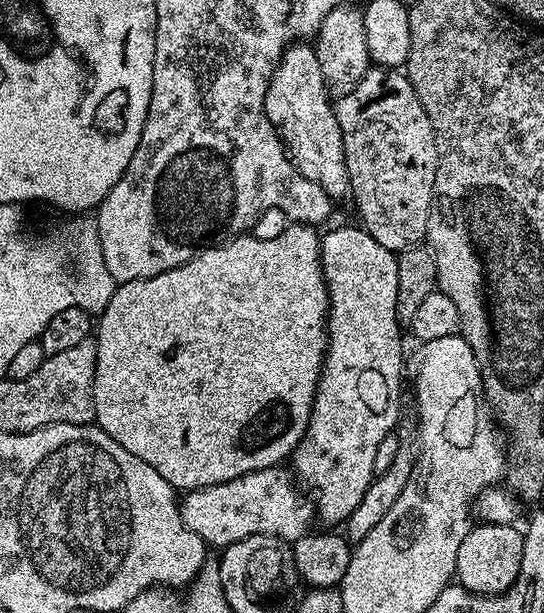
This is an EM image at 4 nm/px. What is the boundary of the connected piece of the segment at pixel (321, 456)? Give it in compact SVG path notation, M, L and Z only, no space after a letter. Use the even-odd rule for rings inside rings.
M360 225L337 226L334 230L329 230L326 234L320 235L321 240L321 271L325 277L325 287L329 293L329 317L327 319L327 345L325 348L325 362L321 366L321 379L317 385L317 395L313 401L313 411L311 420L307 424L307 432L299 440L299 444L293 449L291 455L291 470L302 483L306 482L311 489L317 490L315 497L315 514L318 519L325 522L337 522L344 524L359 508L359 500L367 492L367 488L372 484L375 477L375 455L379 449L379 443L391 433L398 429L397 417L401 414L401 330L402 323L397 320L395 312L395 296L399 296L399 264L397 254L394 251L383 248L379 240L375 240Z

